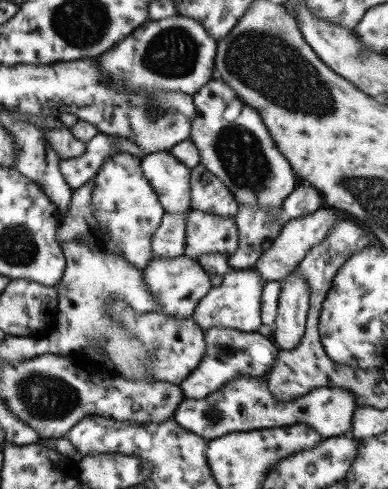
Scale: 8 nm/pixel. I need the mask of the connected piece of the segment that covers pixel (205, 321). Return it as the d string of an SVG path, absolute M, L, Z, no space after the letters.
M253 267L240 270L232 268L223 276L223 283L220 286L212 287L206 296L200 299L191 317L204 330L212 327L226 327L242 332L256 332L263 324L261 300L265 283L266 281L260 278Z

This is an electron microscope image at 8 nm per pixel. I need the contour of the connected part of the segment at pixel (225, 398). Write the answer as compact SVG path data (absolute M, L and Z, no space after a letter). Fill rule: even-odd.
M266 375L260 377L236 377L203 399L184 398L174 411L173 420L206 440L236 432L274 427L308 424L311 430L324 438L353 437L353 414L356 410L354 393L344 387L315 388L298 399L280 402L270 393Z

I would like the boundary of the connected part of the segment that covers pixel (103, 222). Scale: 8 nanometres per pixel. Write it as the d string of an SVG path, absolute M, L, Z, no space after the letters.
M122 152L114 153L108 161L100 165L92 180L92 206L98 220L99 246L106 252L118 253L132 265L144 269L152 260L152 238L165 210L160 204L156 191L144 178L141 158Z

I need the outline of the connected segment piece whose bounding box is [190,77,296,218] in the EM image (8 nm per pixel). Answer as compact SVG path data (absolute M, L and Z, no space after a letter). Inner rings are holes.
M212 77L192 98L196 114L192 116L190 140L200 151L200 162L228 187L238 204L244 203L249 208L260 205L271 216L284 217L284 199L296 188L296 176L266 130L260 113L242 102L239 117L232 122L226 120L224 112L238 95L222 78Z

